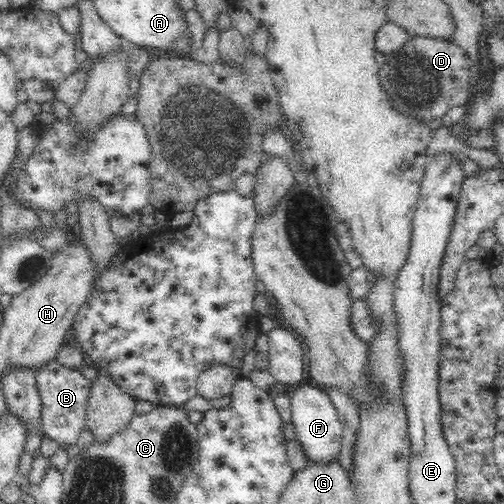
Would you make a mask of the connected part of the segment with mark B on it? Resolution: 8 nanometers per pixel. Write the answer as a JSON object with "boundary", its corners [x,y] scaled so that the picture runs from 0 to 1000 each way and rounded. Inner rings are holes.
{"boundary":[[[111,712],[73,732],[71,770],[83,804],[81,839],[87,865],[117,877],[123,887],[139,889],[151,881],[159,853],[173,845],[173,794],[183,762],[185,756],[171,750],[159,734],[135,730]]]}

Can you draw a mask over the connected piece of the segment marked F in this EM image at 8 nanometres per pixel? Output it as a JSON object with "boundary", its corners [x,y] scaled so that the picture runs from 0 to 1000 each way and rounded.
{"boundary":[[[627,762],[593,764],[575,778],[577,837],[585,849],[585,869],[599,883],[611,919],[669,913],[679,889],[681,845],[653,782]]]}

